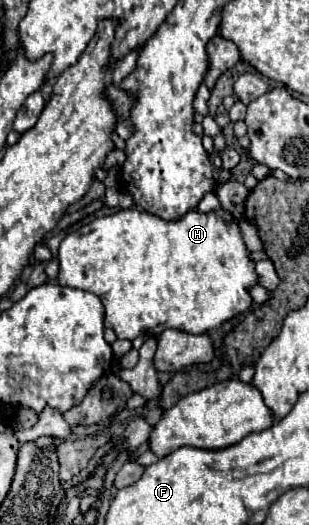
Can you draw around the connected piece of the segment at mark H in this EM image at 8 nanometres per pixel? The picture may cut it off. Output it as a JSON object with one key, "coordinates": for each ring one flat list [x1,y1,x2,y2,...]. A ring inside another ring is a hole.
{"coordinates":[[134,207,130,209,120,209,112,215,104,215,104,217,98,217,94,221,90,221,88,225,84,225,82,229,70,233,64,237,64,241,60,243,60,253,58,253,58,261,60,261,60,277,58,277,58,283,60,285,68,285,68,287,76,287,76,289,82,289,82,291,90,291,94,295,100,297,104,309,106,309,106,317,104,317,104,325,106,327,112,327,118,335,118,339,136,339,144,333,158,333,160,329,186,329,188,333,206,333,208,329,214,329,214,327,220,327,224,321,244,313,250,305,252,305,252,295,250,295,250,289,254,285,258,285,258,273,256,273,256,261,250,257,250,251,246,249,246,243,242,239,242,233,240,233,240,227,232,215,232,211,228,211,228,217,224,213,216,213,216,211,210,211,210,213,200,213,200,211,188,211,182,219,176,219,176,221,164,221,162,217,154,215,154,213,148,213,148,211,138,211]]}

